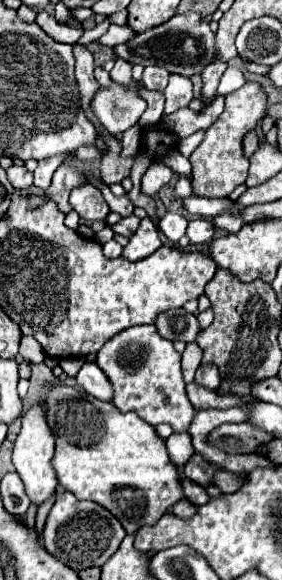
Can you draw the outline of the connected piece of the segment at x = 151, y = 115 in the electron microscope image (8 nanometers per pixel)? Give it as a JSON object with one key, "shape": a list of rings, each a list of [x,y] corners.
{"shape":[[[142,88],[142,98],[148,102],[148,112],[144,112],[144,116],[140,118],[140,126],[142,128],[150,128],[152,124],[158,124],[162,114],[164,114],[164,92],[150,92],[146,88]]]}

